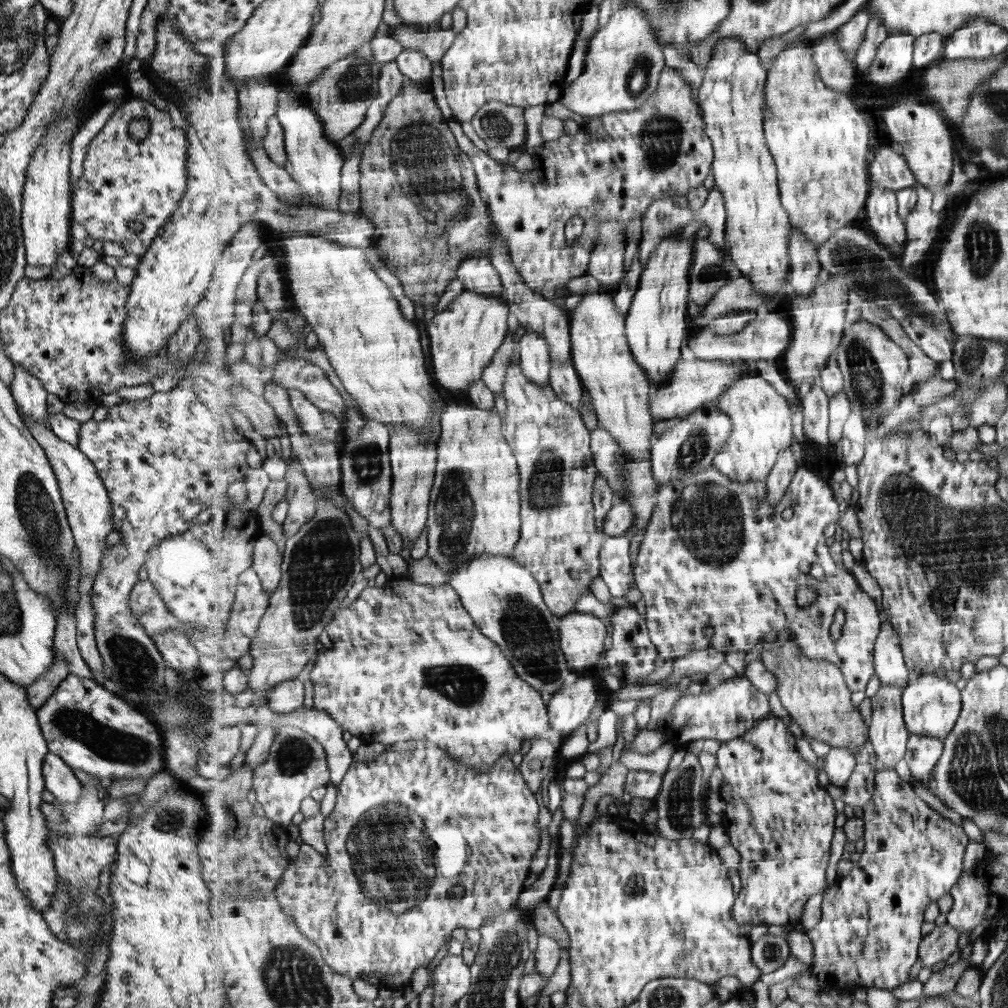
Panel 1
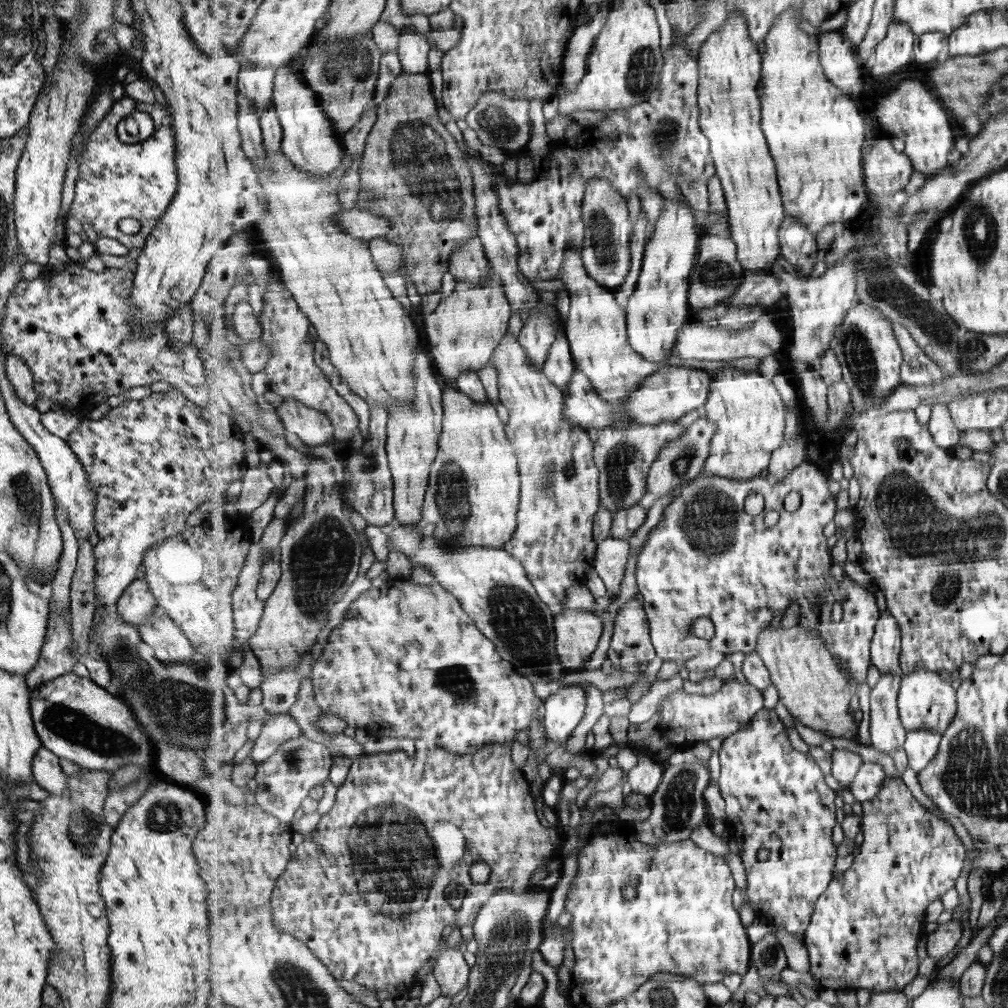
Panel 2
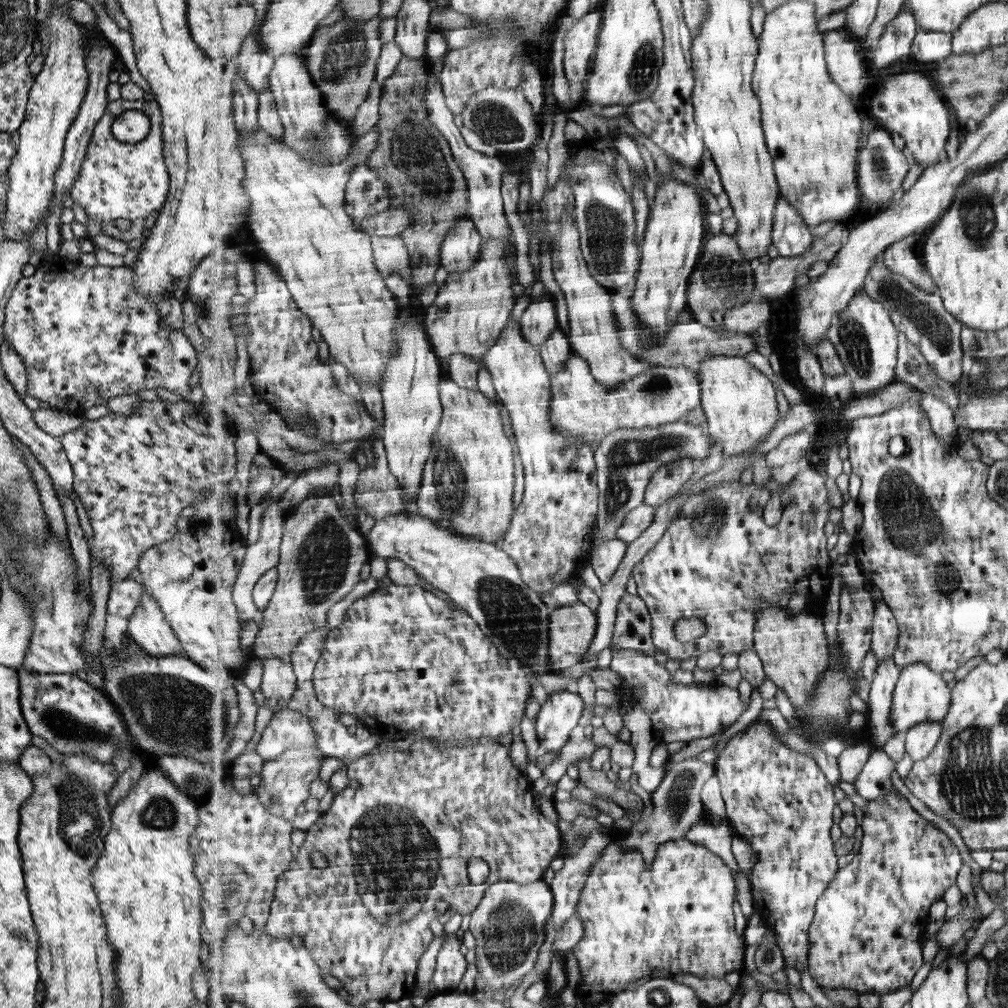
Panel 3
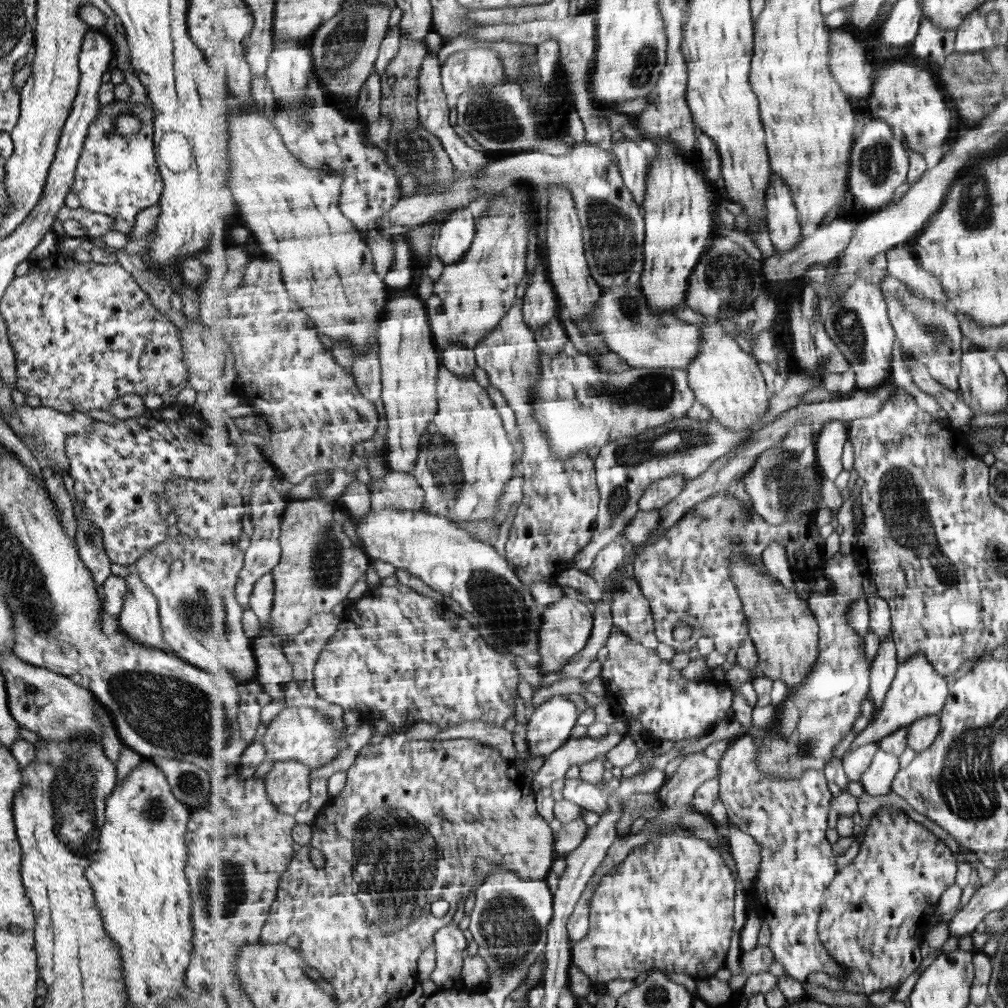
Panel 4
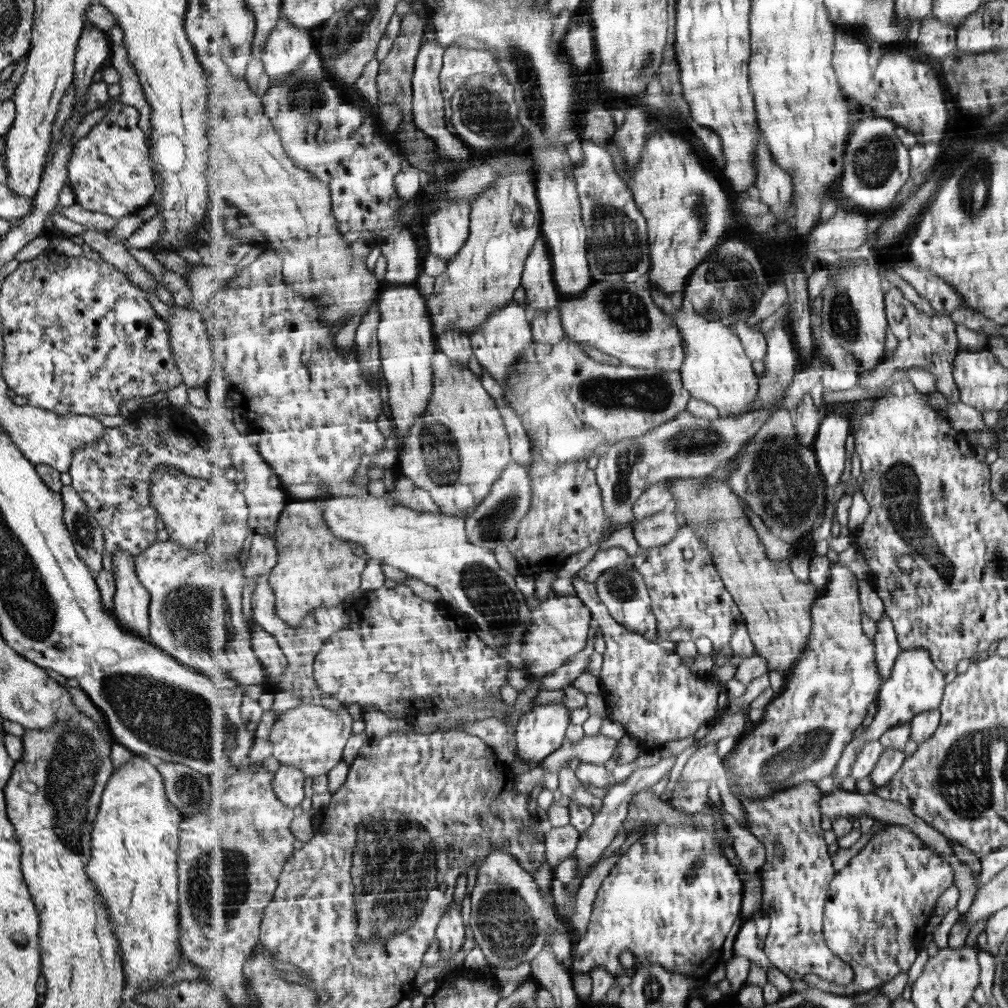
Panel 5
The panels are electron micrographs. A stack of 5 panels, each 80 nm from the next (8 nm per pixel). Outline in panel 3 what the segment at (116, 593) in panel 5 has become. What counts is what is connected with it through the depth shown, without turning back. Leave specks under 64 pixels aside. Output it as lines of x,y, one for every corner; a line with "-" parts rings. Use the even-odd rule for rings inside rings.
143,591
140,601
126,618
126,634
149,656
181,655
178,640
171,632
158,604

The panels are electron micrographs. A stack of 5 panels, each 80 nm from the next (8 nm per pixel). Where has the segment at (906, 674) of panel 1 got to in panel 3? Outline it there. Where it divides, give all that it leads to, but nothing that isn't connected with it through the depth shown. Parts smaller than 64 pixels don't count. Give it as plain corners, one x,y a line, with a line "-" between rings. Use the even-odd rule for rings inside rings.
884,600
877,601
873,623
872,652
878,663
894,656
899,635
899,625
892,608

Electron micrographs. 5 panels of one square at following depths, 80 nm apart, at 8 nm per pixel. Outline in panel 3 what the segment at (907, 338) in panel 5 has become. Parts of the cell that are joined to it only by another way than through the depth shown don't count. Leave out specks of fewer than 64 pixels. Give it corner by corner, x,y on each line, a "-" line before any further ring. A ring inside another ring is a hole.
884,261
880,265
876,264
875,269
867,274
862,289
875,302
885,306
896,328
920,348
938,377
959,386
963,374
963,326
944,306
943,298
917,287
905,275
892,272

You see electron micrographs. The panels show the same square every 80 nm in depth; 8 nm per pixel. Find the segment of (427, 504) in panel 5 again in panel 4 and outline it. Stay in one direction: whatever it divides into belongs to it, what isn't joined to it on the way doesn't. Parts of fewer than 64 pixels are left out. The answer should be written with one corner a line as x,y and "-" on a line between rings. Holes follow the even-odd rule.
387,460
384,462
386,476
383,479
371,478
371,509
421,511
426,501
426,492
421,488
416,476
406,472
395,472
389,468

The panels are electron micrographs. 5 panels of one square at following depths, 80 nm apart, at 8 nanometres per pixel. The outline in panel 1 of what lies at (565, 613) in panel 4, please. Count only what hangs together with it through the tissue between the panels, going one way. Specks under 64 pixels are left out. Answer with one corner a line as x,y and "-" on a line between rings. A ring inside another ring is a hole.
578,612
561,618
561,648
573,668
595,667
605,648
605,638
607,626
602,618

